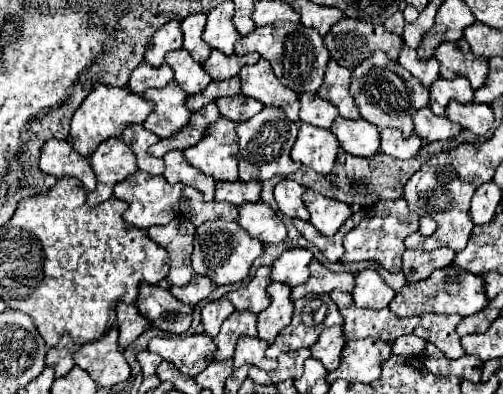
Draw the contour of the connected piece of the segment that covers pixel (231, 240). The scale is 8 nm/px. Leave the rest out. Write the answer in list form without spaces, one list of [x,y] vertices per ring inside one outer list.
[[[214,220],[200,224],[196,228],[194,238],[194,254],[192,254],[192,266],[196,274],[208,276],[214,284],[238,284],[248,278],[252,262],[264,252],[264,244],[250,238],[246,230],[238,222],[226,222],[226,220]]]

